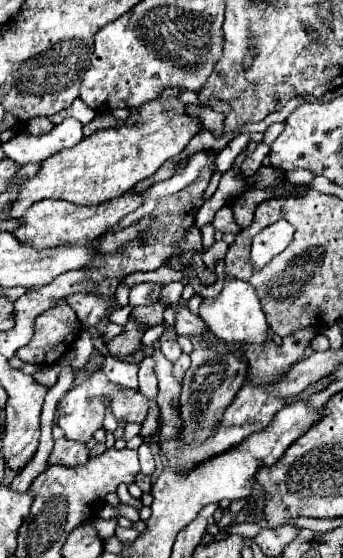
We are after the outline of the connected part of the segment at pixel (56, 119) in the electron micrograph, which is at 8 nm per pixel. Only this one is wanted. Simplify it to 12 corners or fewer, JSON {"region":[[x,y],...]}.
{"region":[[78,97],[70,109],[52,115],[50,121],[58,125],[66,117],[76,117],[80,123],[90,123],[94,109]]}

